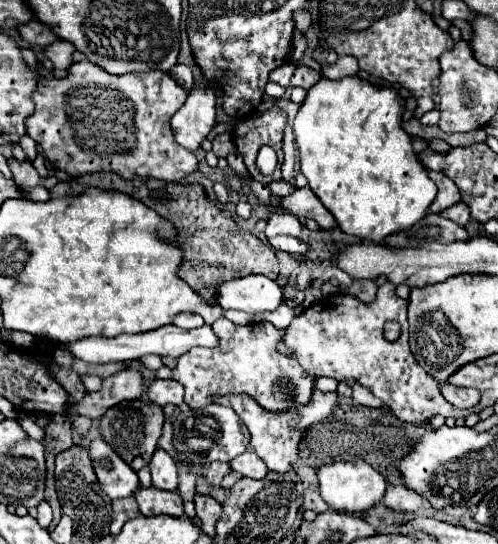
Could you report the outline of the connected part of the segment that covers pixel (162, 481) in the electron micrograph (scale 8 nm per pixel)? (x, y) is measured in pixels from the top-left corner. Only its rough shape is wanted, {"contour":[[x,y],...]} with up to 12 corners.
{"contour":[[158,448],[148,466],[154,488],[174,490],[178,468]]}

